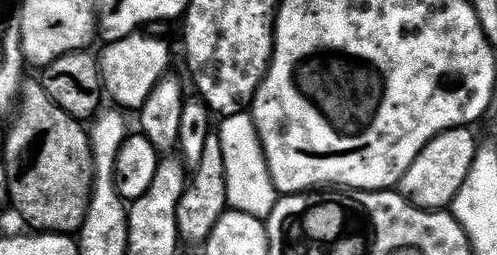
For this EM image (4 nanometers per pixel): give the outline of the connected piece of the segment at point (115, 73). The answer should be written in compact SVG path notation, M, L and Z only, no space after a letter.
M136 32L116 42L108 42L98 55L99 77L102 89L112 98L116 107L124 111L139 112L149 100L150 94L165 78L171 66L171 46L163 38L151 32Z

